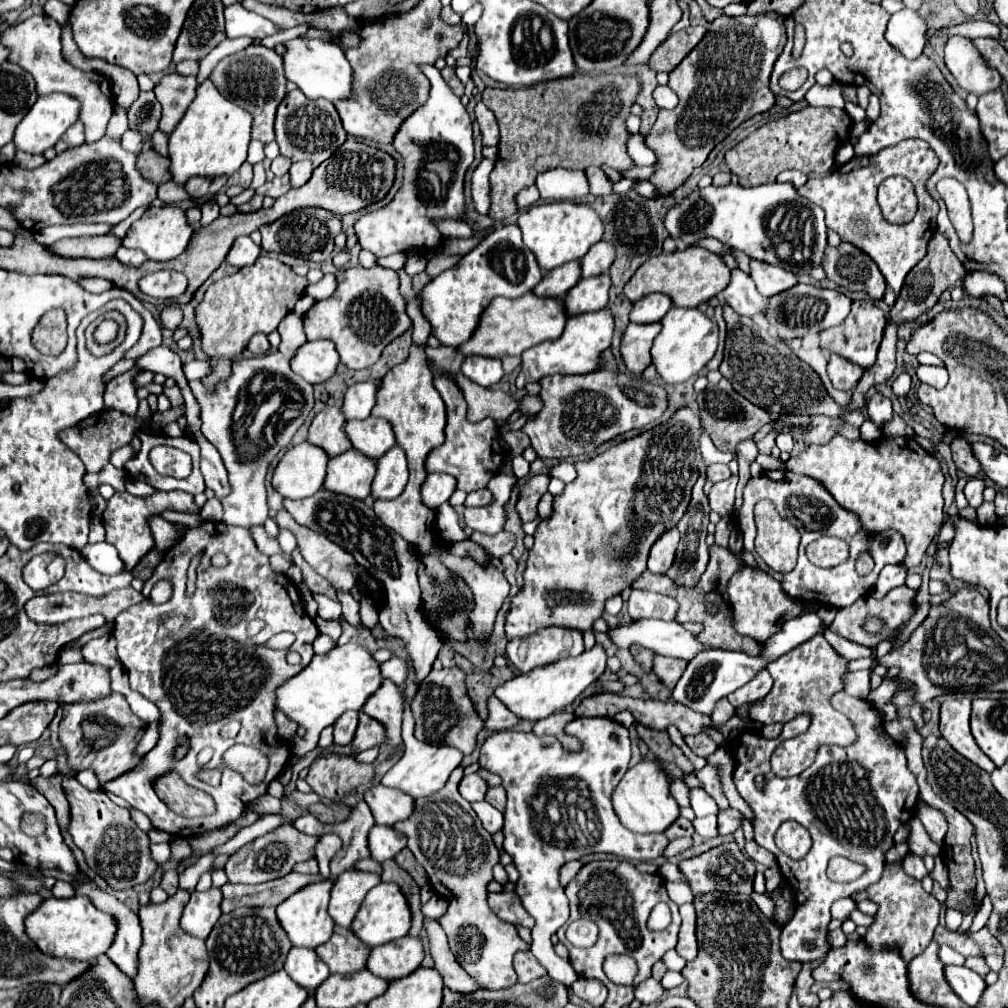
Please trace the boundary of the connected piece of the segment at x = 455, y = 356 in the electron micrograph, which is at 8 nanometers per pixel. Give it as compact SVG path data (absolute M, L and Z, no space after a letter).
M426 347L426 355L428 359L432 359L432 363L440 369L446 369L448 373L458 373L460 365L464 361L464 355L458 351L458 347Z

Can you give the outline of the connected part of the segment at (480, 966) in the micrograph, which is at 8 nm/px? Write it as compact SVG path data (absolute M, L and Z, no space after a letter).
M460 765L438 793L416 799L414 813L394 827L408 837L408 849L428 871L434 893L448 899L448 909L438 923L442 925L458 963L482 987L504 989L516 983L516 971L512 967L514 953L528 951L530 945L518 937L512 923L498 919L488 907L488 883L494 879L492 867L500 861L500 851L494 845L492 835L482 829L470 803L460 797L458 783L462 777L464 767Z

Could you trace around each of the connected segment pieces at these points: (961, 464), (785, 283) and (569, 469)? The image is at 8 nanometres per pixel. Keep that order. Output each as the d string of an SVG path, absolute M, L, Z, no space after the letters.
M954 439L950 449L952 449L952 461L958 471L966 473L968 477L976 477L980 473L980 465L974 459L974 455L970 451L970 443L966 439Z
M752 261L750 263L750 277L756 281L758 291L764 297L772 297L776 293L788 291L798 283L798 277L782 267L772 267L764 261Z
M562 461L562 463L558 463L556 467L552 467L550 475L562 479L564 483L570 483L570 481L576 479L576 469L574 469L574 465L572 465L570 461Z

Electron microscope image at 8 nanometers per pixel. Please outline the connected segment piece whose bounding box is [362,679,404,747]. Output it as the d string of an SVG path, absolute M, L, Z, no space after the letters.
M384 679L382 687L366 701L364 709L362 709L368 717L374 717L376 721L380 721L386 729L384 735L384 743L388 745L400 745L402 737L400 737L400 725L402 725L402 695L396 689L396 685L388 679Z

